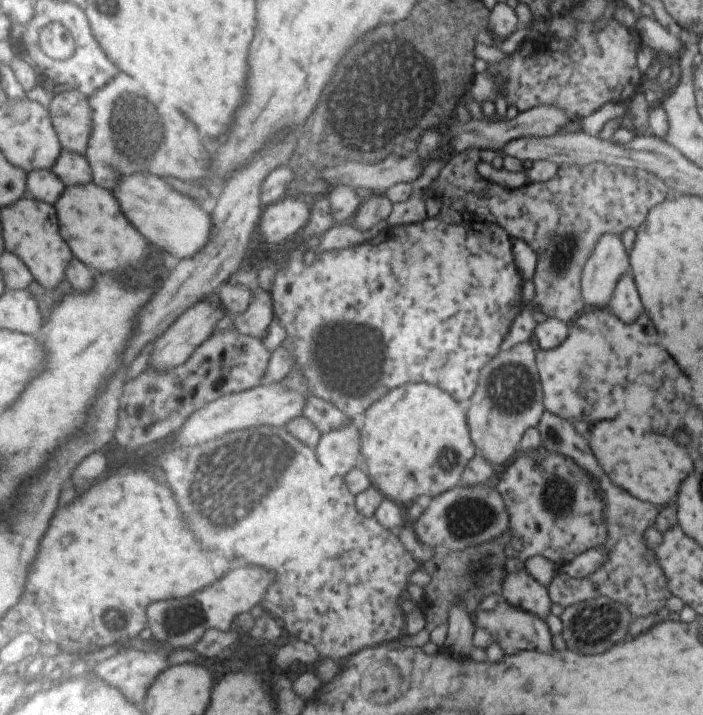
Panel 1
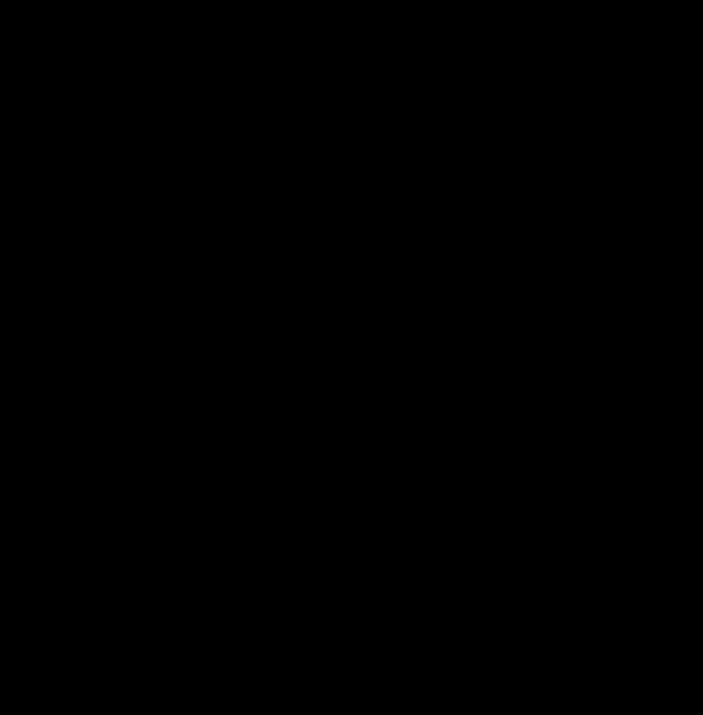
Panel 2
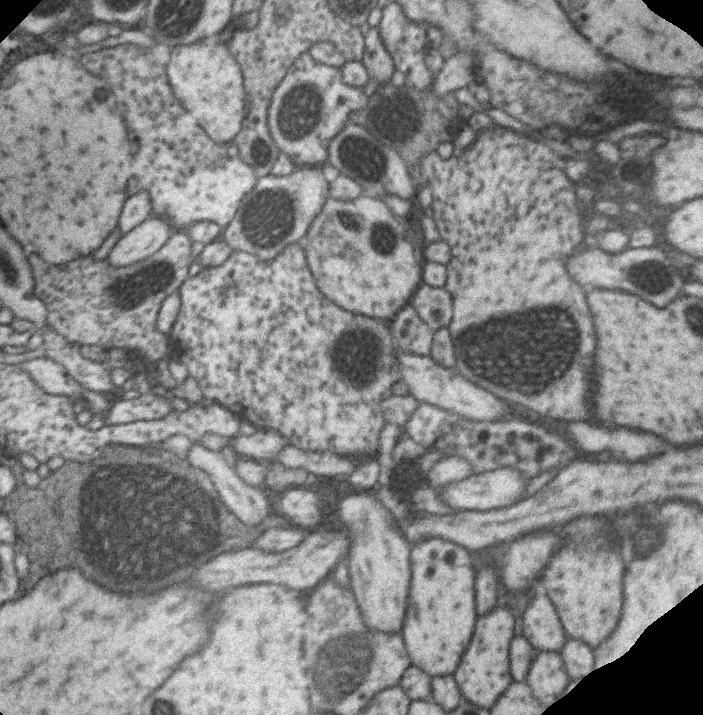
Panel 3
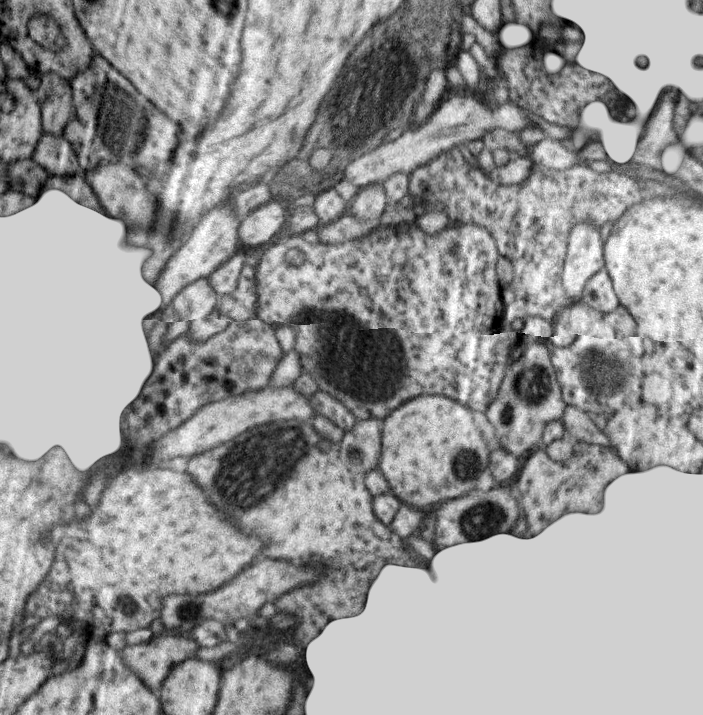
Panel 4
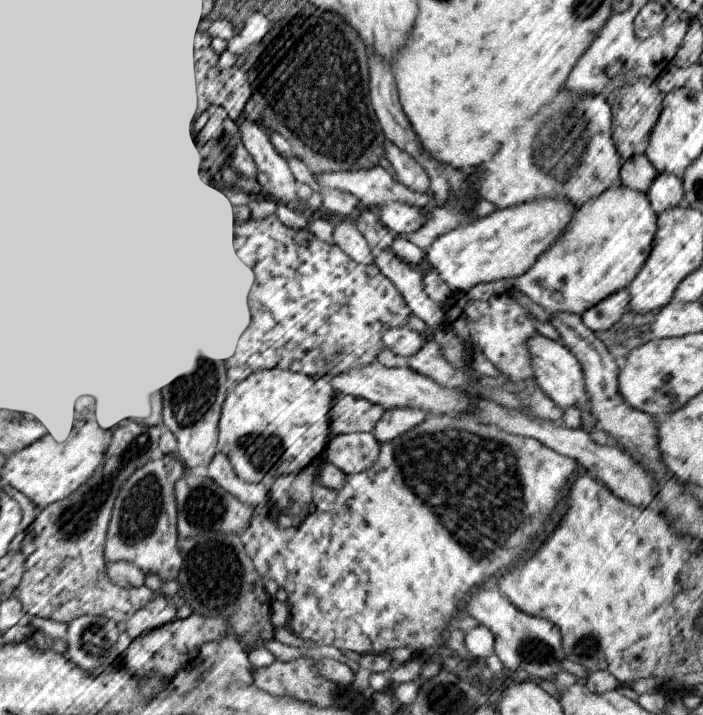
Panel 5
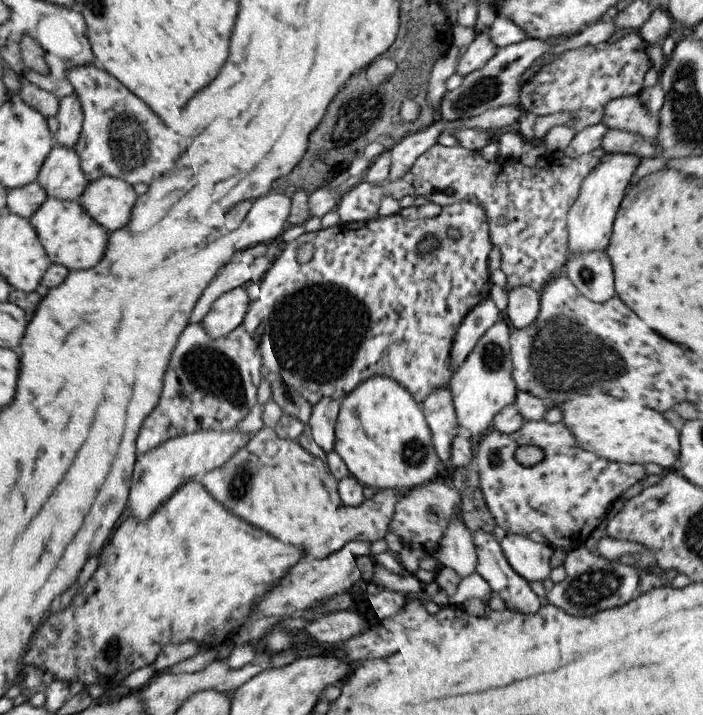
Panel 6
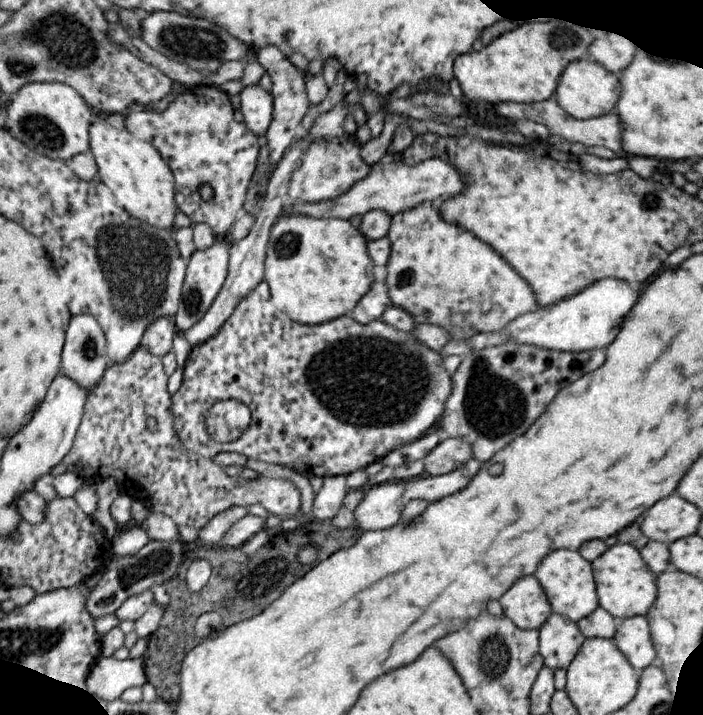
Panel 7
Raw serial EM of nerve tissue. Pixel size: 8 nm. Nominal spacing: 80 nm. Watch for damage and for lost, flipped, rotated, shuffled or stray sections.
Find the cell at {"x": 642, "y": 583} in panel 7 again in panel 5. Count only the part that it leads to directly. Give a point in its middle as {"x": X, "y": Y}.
{"x": 678, "y": 249}

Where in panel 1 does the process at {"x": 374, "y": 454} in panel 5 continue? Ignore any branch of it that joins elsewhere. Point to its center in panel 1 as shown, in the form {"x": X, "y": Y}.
{"x": 338, "y": 451}

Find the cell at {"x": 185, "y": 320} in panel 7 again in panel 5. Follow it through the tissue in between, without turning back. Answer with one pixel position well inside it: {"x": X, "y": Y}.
{"x": 194, "y": 396}

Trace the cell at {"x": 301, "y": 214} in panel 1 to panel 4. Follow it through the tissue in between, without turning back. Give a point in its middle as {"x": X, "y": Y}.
{"x": 260, "y": 225}

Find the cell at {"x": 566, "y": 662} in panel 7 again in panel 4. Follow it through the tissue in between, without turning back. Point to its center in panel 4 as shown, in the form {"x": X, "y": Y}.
{"x": 53, "y": 154}

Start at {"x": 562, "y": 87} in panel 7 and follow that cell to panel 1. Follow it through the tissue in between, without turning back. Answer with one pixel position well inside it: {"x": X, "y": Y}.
{"x": 177, "y": 698}

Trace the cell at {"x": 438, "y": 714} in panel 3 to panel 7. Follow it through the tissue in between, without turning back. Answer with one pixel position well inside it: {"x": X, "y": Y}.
{"x": 599, "y": 678}

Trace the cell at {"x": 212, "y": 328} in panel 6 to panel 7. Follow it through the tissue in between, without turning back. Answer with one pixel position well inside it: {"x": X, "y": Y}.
{"x": 451, "y": 453}

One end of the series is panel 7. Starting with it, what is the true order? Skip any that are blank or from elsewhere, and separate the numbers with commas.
7, 6, 4, 1, 3, 5

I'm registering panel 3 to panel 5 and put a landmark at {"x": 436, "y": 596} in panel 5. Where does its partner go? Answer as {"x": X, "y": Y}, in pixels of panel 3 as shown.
{"x": 564, "y": 247}

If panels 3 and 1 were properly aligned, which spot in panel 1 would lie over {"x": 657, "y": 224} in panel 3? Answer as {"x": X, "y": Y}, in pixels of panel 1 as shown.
{"x": 208, "y": 668}

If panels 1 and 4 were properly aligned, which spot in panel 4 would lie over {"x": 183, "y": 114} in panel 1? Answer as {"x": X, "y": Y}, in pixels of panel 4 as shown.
{"x": 172, "y": 123}

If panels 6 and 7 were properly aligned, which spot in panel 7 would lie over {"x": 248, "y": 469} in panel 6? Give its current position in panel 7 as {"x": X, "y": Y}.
{"x": 489, "y": 304}

